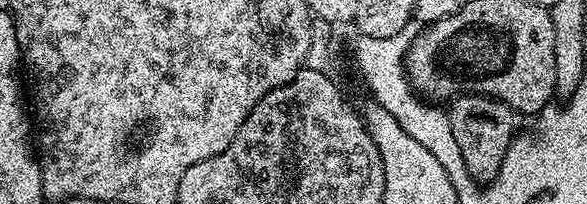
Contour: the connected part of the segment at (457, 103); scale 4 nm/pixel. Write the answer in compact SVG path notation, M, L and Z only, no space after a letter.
M460 95L449 104L448 114L452 133L456 136L456 146L468 173L476 182L488 185L500 173L504 157L513 141L516 128L516 113L504 101L487 95Z

